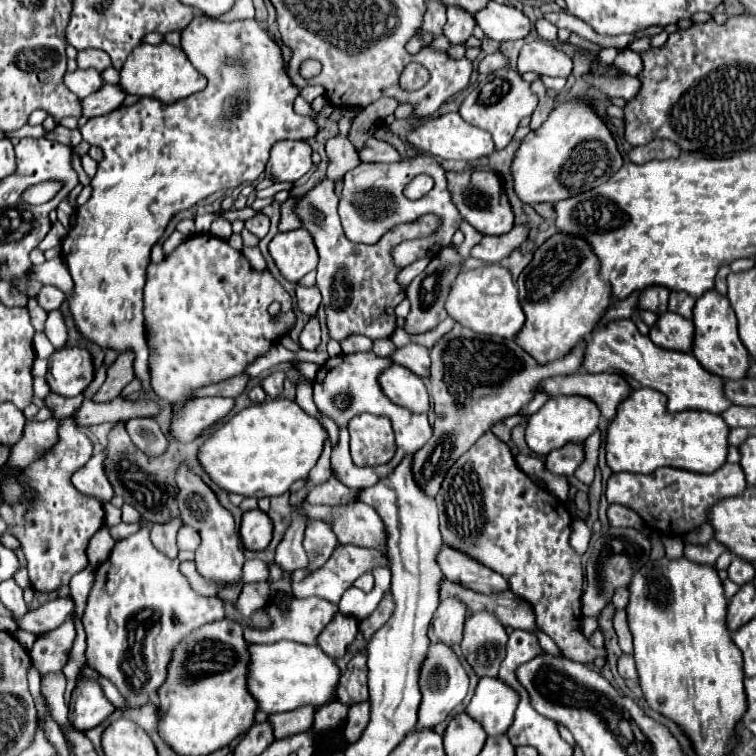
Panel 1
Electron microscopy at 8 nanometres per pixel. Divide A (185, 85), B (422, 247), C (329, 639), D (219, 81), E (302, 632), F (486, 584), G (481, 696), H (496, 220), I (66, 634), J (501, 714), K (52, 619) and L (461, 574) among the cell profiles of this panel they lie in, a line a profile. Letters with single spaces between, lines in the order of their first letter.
A
B
C
D
E
F L
G J
H
I
K

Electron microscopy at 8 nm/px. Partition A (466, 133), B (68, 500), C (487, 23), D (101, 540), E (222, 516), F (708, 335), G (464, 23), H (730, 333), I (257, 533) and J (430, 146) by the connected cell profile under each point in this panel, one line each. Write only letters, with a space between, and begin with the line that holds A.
A J
B
C
D
E
F H
G
I

